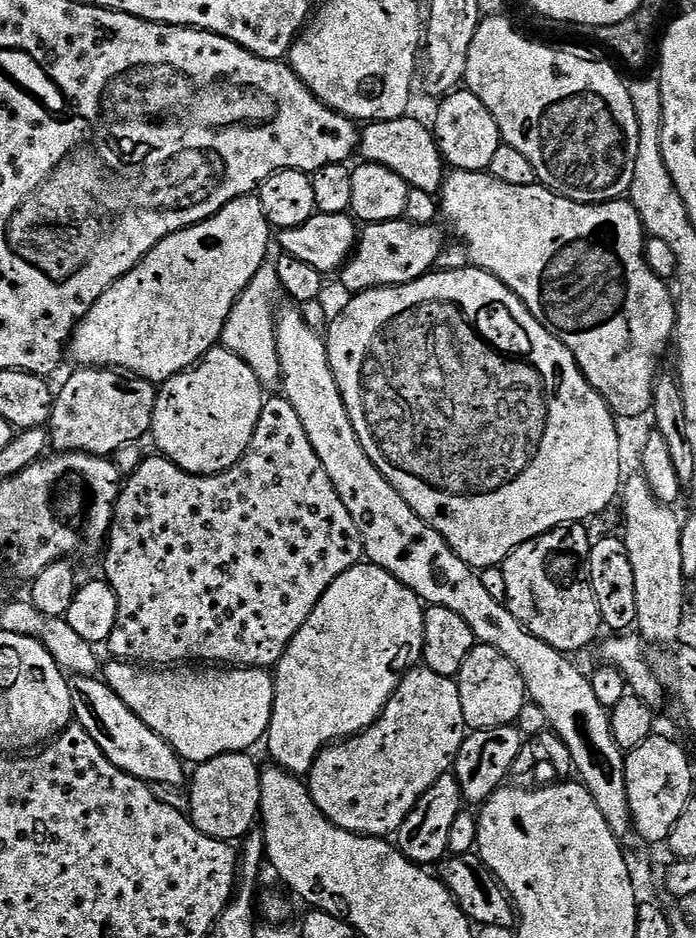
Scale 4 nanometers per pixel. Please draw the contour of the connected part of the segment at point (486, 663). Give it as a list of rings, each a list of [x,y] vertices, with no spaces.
[[[479,642],[472,647],[470,654],[466,654],[466,662],[462,662],[458,677],[462,714],[469,729],[483,730],[517,723],[519,712],[526,703],[526,676],[524,678],[520,671],[502,649]]]

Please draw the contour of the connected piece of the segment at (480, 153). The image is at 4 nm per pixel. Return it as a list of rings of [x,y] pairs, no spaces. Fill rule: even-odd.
[[[467,90],[449,92],[439,104],[434,135],[445,165],[462,172],[487,172],[494,153],[502,143],[498,122],[494,122],[494,114],[490,114],[490,110],[482,106],[480,99]]]

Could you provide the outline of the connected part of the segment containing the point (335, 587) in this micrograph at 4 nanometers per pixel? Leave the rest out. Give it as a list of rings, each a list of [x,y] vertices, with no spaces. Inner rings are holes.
[[[361,562],[355,564],[353,568],[348,568],[326,589],[322,598],[314,606],[310,618],[306,618],[306,622],[298,630],[298,634],[288,643],[284,657],[274,668],[274,702],[272,703],[272,717],[266,733],[266,745],[268,744],[268,752],[272,755],[271,763],[275,767],[282,768],[285,772],[291,772],[294,776],[307,777],[323,748],[333,742],[347,740],[350,736],[360,735],[365,728],[369,728],[381,716],[384,707],[390,702],[394,690],[400,684],[401,676],[423,657],[425,611],[424,601],[414,594],[414,590],[402,586],[402,582],[398,582],[398,578],[394,578],[394,574],[382,570],[371,562]]]

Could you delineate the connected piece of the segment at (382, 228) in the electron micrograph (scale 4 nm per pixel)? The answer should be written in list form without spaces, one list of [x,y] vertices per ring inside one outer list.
[[[407,218],[367,225],[359,233],[356,250],[339,273],[338,279],[349,288],[349,293],[355,294],[365,292],[367,288],[393,288],[396,284],[409,284],[418,278],[427,276],[436,268],[438,254],[446,247],[446,239],[444,240],[443,234],[436,227],[435,223],[414,224]]]

